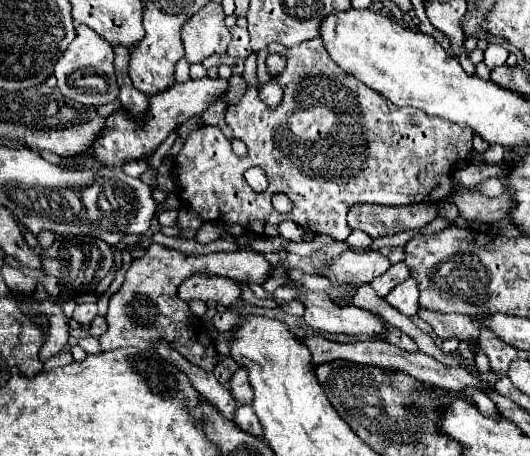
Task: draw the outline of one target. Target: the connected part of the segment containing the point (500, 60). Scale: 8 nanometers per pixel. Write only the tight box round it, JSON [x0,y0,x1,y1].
[484,44,508,70]

